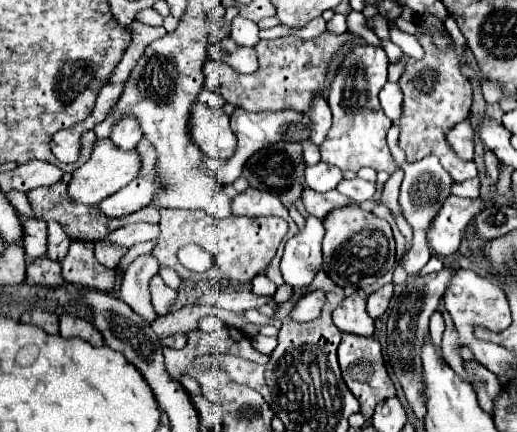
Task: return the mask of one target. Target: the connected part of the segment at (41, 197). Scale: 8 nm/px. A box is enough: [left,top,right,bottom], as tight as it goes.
[28,183,160,241]

